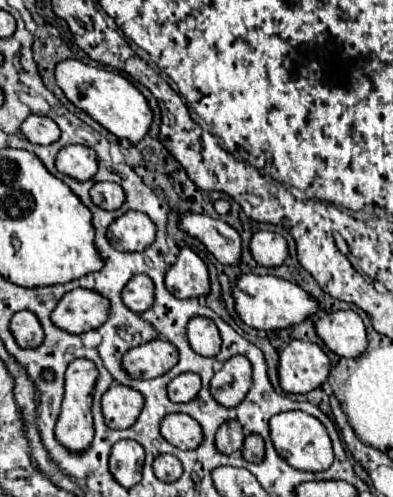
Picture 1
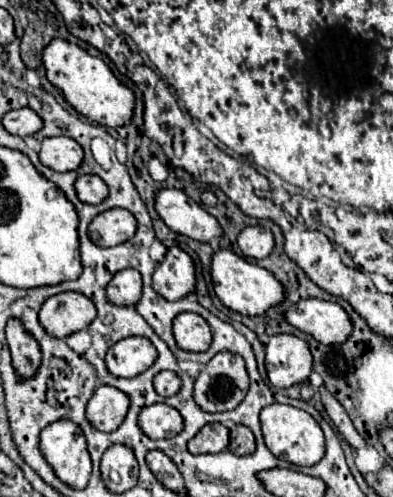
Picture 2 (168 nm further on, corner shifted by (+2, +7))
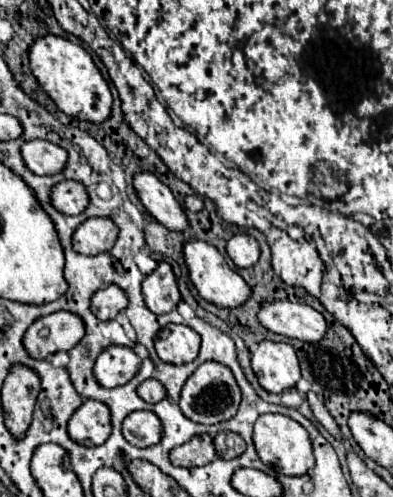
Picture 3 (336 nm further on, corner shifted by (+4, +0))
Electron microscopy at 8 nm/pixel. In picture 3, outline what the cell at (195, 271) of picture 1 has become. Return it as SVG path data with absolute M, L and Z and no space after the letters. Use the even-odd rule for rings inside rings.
M160 261L158 267L150 275L146 275L146 279L142 281L142 295L148 309L156 315L170 313L172 309L176 309L182 297L170 263Z

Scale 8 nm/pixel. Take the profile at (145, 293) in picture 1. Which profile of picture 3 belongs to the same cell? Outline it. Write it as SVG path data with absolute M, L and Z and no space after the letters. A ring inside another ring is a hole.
M106 285L106 287L100 287L92 297L92 313L98 319L108 321L108 319L114 319L122 309L126 309L126 303L128 303L126 291L114 285Z

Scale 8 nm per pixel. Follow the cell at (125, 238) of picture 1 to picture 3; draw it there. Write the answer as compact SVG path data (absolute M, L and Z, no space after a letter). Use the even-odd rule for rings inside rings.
M90 217L74 231L72 247L82 255L98 255L110 251L114 239L118 239L118 227L114 227L112 219Z

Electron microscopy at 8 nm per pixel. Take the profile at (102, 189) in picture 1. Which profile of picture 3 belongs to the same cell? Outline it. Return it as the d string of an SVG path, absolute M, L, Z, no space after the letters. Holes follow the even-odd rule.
M62 181L52 189L52 205L66 215L82 213L88 203L90 197L86 195L86 187L78 181Z

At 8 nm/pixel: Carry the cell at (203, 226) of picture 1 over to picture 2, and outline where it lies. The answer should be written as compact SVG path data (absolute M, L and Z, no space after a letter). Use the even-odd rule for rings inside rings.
M160 188L154 192L156 212L164 224L188 238L210 242L212 238L222 236L222 228L214 216L210 216L200 204L186 196L178 188Z

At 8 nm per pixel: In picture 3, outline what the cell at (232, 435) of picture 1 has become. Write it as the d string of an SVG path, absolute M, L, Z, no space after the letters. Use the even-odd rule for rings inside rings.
M198 435L190 439L188 443L174 447L170 451L170 461L178 467L196 467L196 465L206 465L216 457L214 441L210 435Z

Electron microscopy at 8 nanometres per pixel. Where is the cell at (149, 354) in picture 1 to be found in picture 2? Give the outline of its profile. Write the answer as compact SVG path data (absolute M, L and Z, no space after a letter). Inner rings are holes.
M122 338L106 352L106 368L112 376L132 378L146 372L156 360L156 348L148 338Z

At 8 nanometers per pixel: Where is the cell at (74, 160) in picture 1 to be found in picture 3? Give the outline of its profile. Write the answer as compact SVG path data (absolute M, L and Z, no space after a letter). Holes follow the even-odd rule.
M34 139L22 145L26 167L36 175L56 175L66 167L66 149L56 143Z

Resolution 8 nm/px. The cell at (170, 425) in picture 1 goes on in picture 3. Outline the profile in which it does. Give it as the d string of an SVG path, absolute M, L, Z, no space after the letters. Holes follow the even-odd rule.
M132 411L124 419L122 435L136 447L152 447L162 441L162 421L152 411Z

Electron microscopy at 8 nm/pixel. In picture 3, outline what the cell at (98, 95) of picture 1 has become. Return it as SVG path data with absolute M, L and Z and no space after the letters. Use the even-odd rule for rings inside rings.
M46 35L34 41L30 47L30 69L38 79L40 87L50 95L50 99L70 117L78 117L90 123L104 123L112 113L112 93L104 81L100 69L94 65L88 51L68 39Z

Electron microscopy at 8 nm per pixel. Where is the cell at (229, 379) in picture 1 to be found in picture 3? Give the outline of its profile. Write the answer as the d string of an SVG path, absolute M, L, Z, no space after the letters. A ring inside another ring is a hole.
M206 361L188 377L188 381L182 389L182 395L180 395L180 409L188 419L192 419L196 423L216 425L216 423L228 421L230 417L236 415L238 405L240 405L240 395L242 395L240 387L238 387L230 367L216 363L216 361Z

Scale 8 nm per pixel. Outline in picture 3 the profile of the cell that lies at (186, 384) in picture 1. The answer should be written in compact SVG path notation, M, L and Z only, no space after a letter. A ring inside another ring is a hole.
M146 379L140 387L138 387L138 395L146 401L146 403L160 403L166 397L166 387L162 383L158 383L158 379Z

